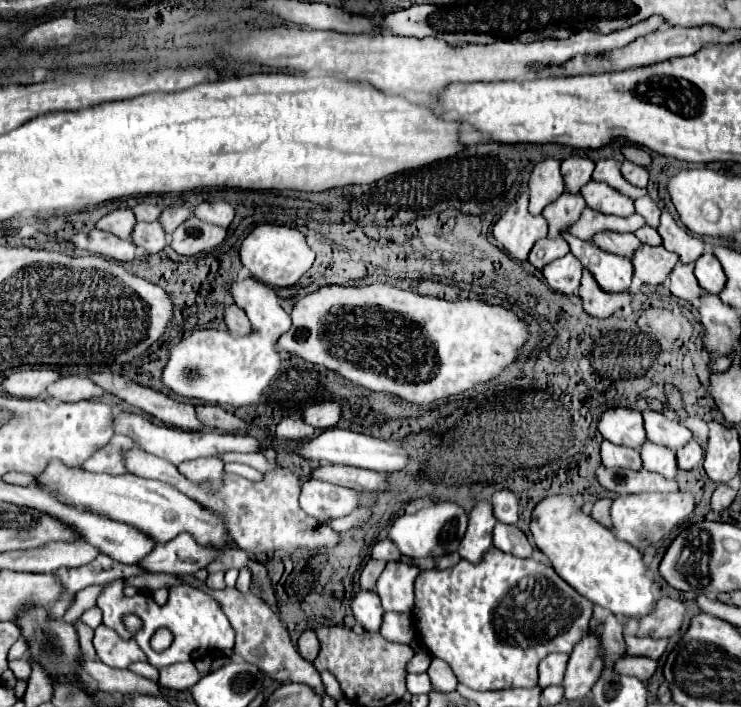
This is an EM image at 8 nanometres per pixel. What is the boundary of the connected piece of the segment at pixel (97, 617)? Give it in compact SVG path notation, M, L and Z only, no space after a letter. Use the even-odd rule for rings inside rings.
M93 606L91 610L87 610L87 612L81 616L81 620L83 620L87 626L97 628L97 626L101 624L101 610L99 610L97 606Z

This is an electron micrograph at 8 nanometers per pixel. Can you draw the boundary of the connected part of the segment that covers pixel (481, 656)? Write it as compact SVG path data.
M495 546L483 554L479 564L461 558L459 564L439 570L421 570L415 580L415 626L425 648L449 662L459 682L471 690L507 690L537 686L537 666L553 652L571 654L573 646L587 634L593 602L575 592L547 562L517 558Z

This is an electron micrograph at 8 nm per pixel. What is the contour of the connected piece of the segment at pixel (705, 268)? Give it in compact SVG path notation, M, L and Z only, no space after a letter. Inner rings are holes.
M705 252L695 262L695 276L703 290L709 294L719 294L725 288L725 272L713 252Z

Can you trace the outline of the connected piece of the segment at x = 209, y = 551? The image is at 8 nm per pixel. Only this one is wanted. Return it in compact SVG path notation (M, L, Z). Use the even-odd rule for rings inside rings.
M181 534L169 544L157 544L137 566L151 574L191 574L205 568L213 554L217 554L217 548L199 546L189 534Z

